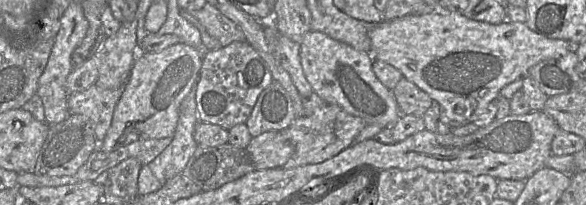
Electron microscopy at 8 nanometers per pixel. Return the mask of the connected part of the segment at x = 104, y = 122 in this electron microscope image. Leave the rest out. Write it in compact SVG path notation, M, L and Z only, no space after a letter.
M95 84L82 92L67 96L70 114L83 115L94 124L95 136L103 141L109 130L115 107L124 91L125 85L114 90L100 89Z

